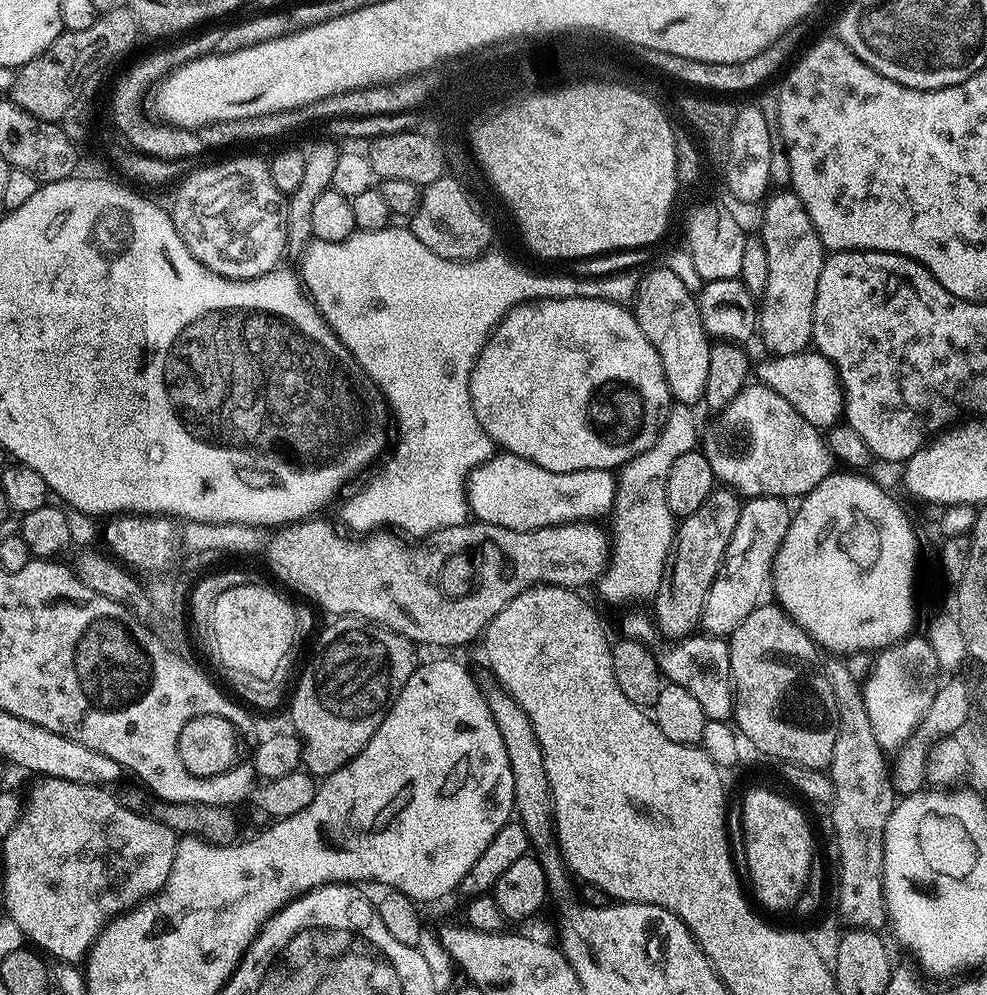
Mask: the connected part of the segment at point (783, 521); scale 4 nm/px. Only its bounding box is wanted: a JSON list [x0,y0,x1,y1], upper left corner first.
[700,496,794,638]

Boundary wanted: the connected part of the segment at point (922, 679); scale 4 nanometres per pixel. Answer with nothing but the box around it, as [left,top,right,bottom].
[862,635,940,750]

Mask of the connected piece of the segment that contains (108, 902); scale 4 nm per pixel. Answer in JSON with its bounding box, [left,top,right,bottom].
[2,776,178,965]

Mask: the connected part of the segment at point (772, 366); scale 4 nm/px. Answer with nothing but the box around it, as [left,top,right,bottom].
[759,350,844,430]

